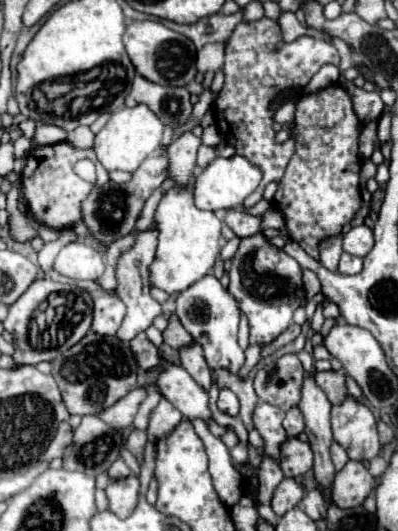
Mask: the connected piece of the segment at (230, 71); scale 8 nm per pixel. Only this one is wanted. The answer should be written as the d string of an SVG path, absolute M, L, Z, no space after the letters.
M267 16L255 22L243 20L229 36L223 66L225 84L217 92L213 114L221 136L227 144L235 148L235 154L245 156L263 170L263 180L259 188L243 202L245 208L255 206L263 198L263 190L269 182L281 180L285 166L295 152L293 136L283 144L275 140L273 102L289 88L305 86L313 78L313 74L325 64L339 66L339 52L331 42L311 36L301 36L293 42L285 42L277 20L271 20Z

